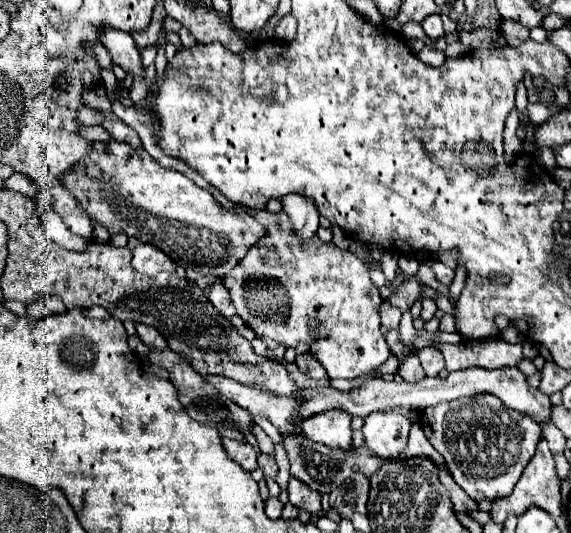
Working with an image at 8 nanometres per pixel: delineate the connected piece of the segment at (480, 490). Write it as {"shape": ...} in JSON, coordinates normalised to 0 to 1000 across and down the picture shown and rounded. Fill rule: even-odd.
{"shape":[[[839,739],[741,769],[741,811],[779,859],[793,901],[835,942],[895,927],[947,826],[947,799],[923,777],[888,765],[870,743]]]}

